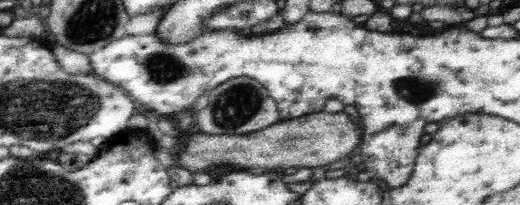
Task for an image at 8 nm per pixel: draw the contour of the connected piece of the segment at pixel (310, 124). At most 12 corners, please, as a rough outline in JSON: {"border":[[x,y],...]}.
{"border":[[315,112],[248,134],[190,135],[193,172],[316,168],[363,136],[346,112]]}

